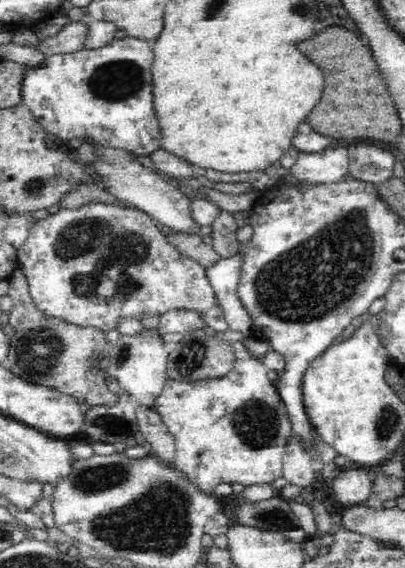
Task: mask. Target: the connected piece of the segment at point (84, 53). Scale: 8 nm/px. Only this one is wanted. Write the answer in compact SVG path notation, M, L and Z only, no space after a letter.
M134 37L115 38L110 41L106 46L96 50L88 50L86 48L77 50L72 54L53 54L45 60L45 65L32 69L27 67L24 73L23 80L23 105L30 110L36 121L42 126L42 129L50 136L59 140L68 141L70 138L76 138L76 136L86 136L93 139L93 142L100 142L102 146L118 146L124 150L129 150L136 155L149 156L155 150L161 148L162 142L162 127L160 127L160 121L158 120L155 108L153 107L153 74L151 66L153 65L155 56L153 53L155 41L140 41Z

